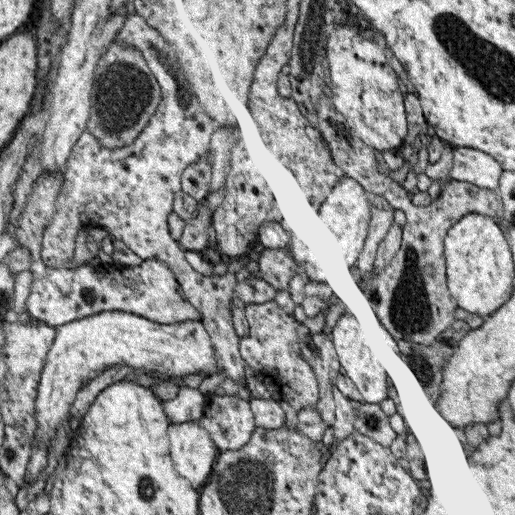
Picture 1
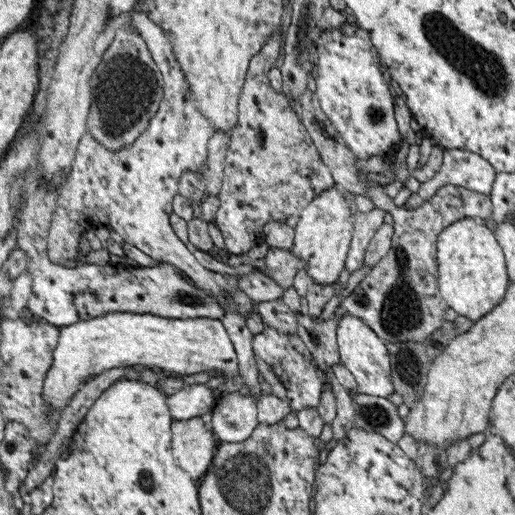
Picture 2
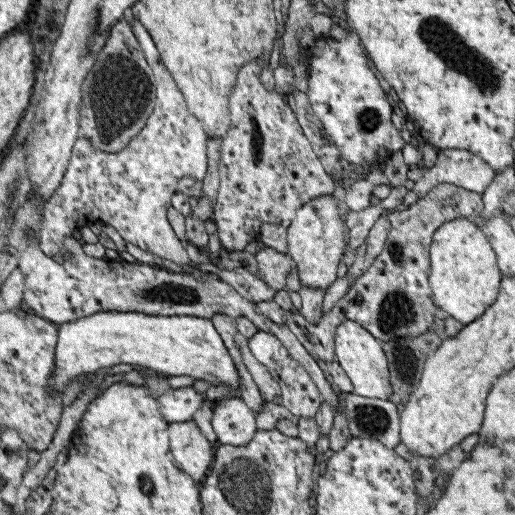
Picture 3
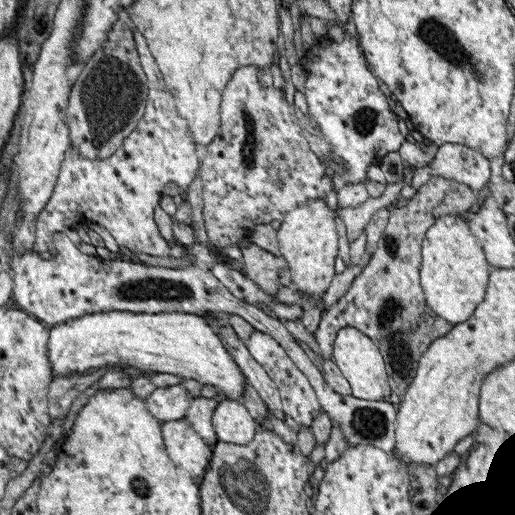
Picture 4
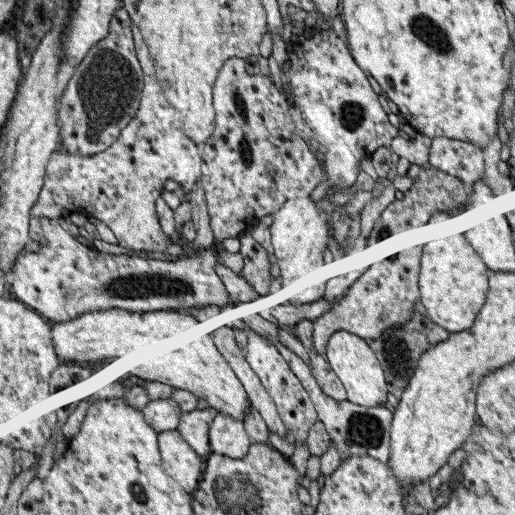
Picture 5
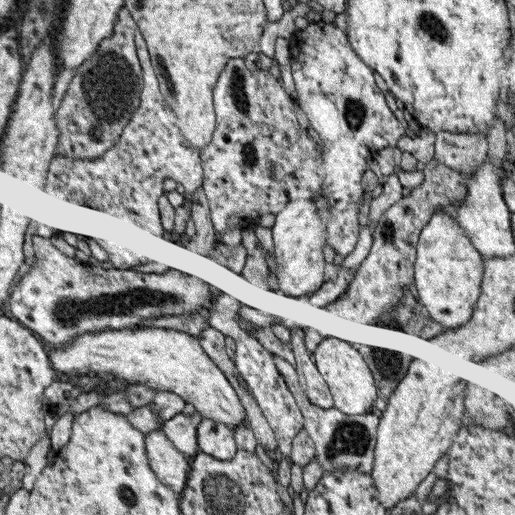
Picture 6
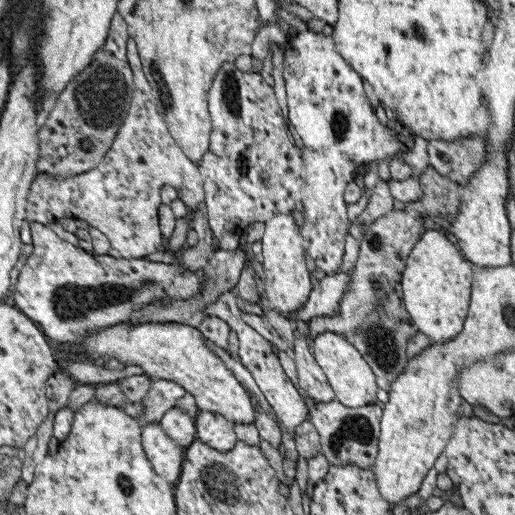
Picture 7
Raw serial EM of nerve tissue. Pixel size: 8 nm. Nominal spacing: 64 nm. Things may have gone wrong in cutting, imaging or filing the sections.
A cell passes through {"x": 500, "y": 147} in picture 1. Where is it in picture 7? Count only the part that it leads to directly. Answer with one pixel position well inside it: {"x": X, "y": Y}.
{"x": 413, "y": 41}

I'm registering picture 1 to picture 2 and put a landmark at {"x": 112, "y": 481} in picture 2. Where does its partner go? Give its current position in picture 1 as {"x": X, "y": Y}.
{"x": 106, "y": 490}

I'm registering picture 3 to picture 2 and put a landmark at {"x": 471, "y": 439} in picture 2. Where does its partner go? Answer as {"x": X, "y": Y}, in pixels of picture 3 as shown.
{"x": 469, "y": 439}

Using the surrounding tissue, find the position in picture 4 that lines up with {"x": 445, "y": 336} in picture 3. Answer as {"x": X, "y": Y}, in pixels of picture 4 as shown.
{"x": 442, "y": 334}

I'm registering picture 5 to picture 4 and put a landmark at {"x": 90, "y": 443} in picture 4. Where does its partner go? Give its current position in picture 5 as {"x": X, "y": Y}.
{"x": 98, "y": 442}

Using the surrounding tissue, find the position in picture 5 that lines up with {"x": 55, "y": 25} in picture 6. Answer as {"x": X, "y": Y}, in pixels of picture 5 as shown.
{"x": 49, "y": 28}

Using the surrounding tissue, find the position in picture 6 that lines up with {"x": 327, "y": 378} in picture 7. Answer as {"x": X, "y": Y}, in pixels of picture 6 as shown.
{"x": 322, "y": 386}

